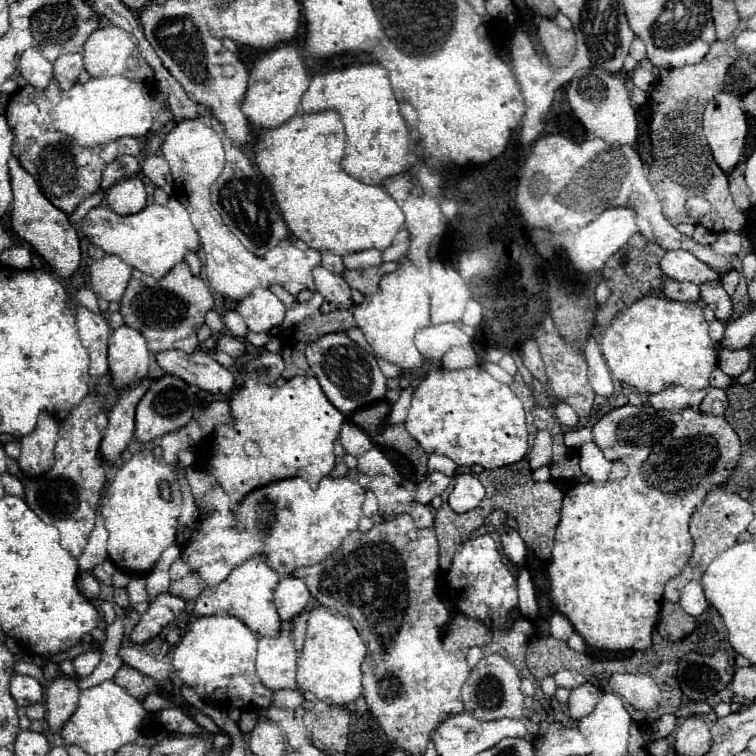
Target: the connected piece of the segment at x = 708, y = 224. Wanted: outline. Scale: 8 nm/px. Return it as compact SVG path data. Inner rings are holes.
M715 40L701 62L691 66L671 68L663 78L657 80L657 84L651 90L653 162L649 164L647 170L649 170L649 182L663 204L663 214L671 224L689 222L689 224L703 224L711 232L725 232L725 230L737 232L745 222L743 212L735 206L729 194L727 174L715 162L701 128L701 116L705 112L705 104L723 90L723 78L727 66L737 58L739 52L731 44L731 40ZM691 196L701 196L711 204L711 212L705 218L701 218L701 222L699 220L695 222L685 210L685 202Z

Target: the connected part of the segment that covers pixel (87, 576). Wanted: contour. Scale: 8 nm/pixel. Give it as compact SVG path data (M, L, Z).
M81 570L81 578L79 578L79 588L81 592L87 596L87 598L95 598L99 594L99 588L101 588L101 582L91 574L91 572L85 572Z

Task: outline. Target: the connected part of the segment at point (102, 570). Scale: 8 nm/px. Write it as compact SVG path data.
M105 560L105 562L101 562L99 566L95 566L91 572L93 572L101 582L109 584L109 582L111 582L111 576L113 576L113 564L111 564L109 560Z

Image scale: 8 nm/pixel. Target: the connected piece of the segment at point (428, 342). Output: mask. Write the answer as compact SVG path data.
M429 324L415 334L415 346L423 358L439 360L447 348L469 344L469 336L455 324Z

